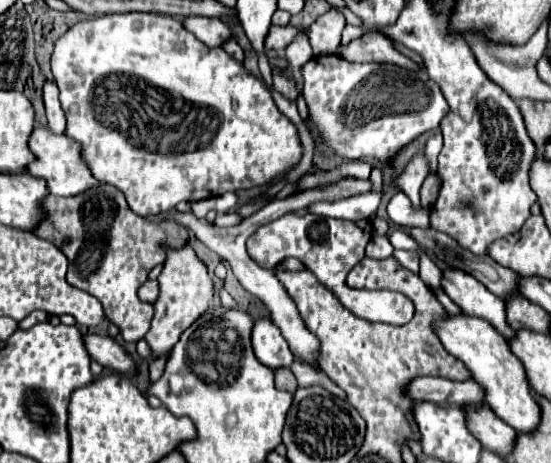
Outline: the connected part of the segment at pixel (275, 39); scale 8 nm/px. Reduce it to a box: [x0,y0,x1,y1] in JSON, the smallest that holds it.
[264,25,304,49]

